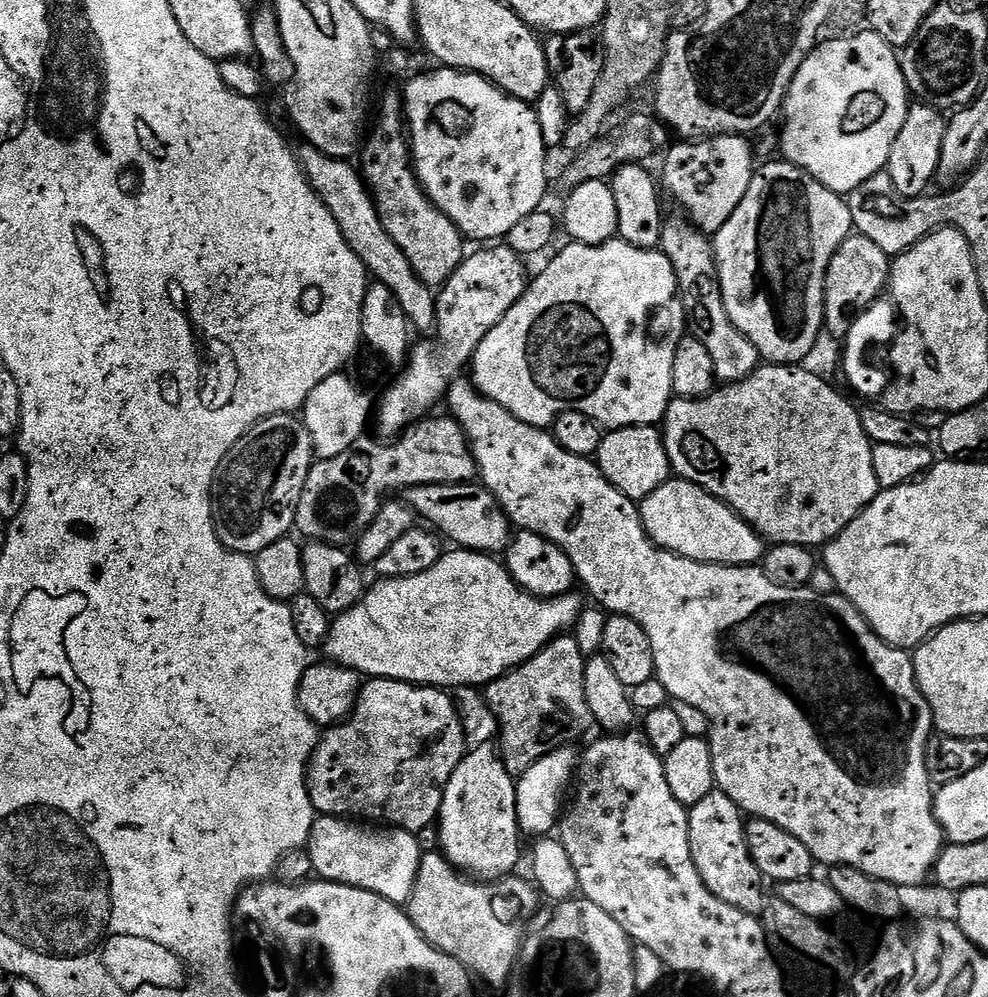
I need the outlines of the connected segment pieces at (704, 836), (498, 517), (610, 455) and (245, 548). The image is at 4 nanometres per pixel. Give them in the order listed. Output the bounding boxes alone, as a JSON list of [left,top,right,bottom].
[[688,790,766,917],[402,483,510,554],[596,424,673,502],[212,414,314,558]]

